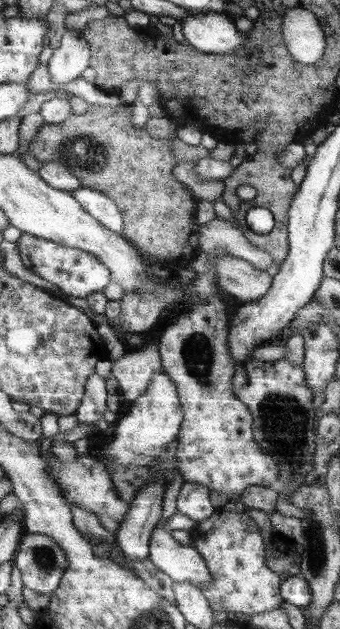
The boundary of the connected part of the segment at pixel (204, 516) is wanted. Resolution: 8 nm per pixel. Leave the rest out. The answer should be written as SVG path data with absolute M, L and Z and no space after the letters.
M185 482L181 486L180 494L176 500L176 509L196 521L207 520L218 511L218 508L212 505L210 488L190 482Z

